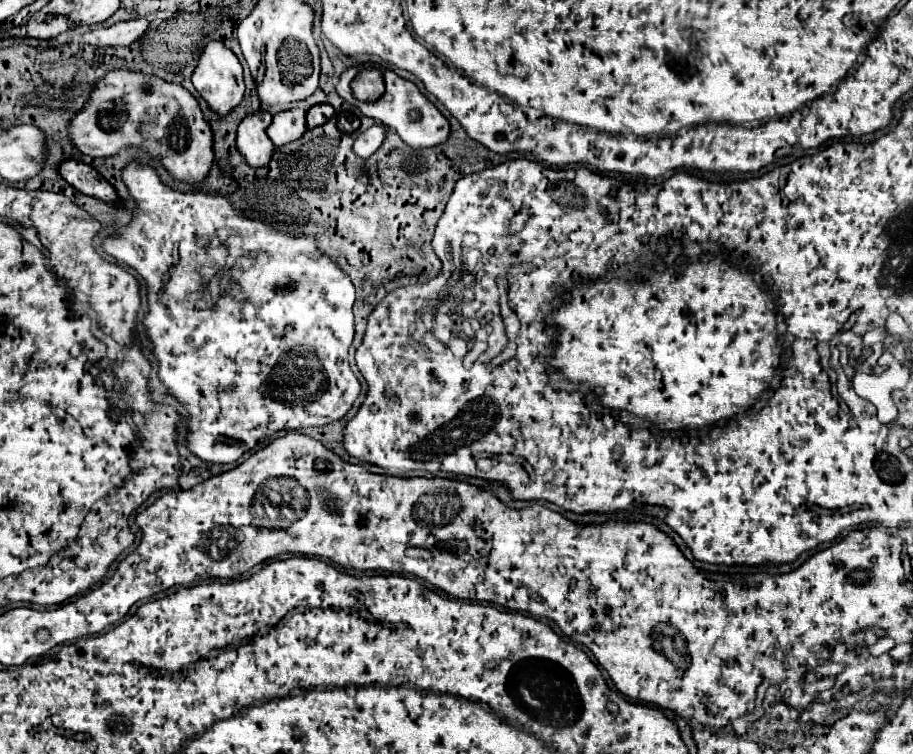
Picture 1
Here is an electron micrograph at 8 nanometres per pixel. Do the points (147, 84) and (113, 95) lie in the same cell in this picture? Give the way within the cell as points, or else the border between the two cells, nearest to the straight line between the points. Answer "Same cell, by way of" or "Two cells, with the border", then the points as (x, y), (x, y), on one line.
Same cell, by way of (125, 79), (121, 85)

